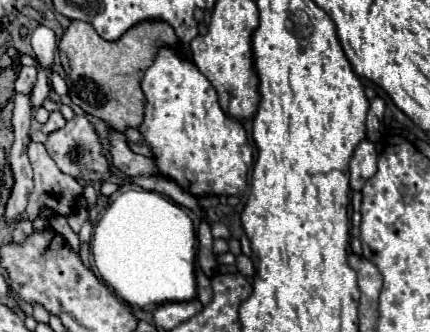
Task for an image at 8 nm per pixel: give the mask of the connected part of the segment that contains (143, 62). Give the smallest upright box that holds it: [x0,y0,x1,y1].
[58,20,178,134]

